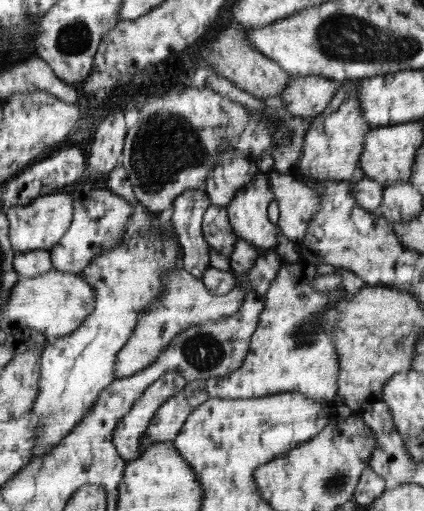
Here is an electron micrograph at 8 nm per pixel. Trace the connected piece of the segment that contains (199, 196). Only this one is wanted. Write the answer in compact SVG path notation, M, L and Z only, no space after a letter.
M205 189L185 190L179 197L175 198L174 205L168 213L178 236L179 244L182 245L183 270L192 273L200 280L204 278L204 272L210 268L210 246L204 240L202 230L203 216L210 205L211 202Z

